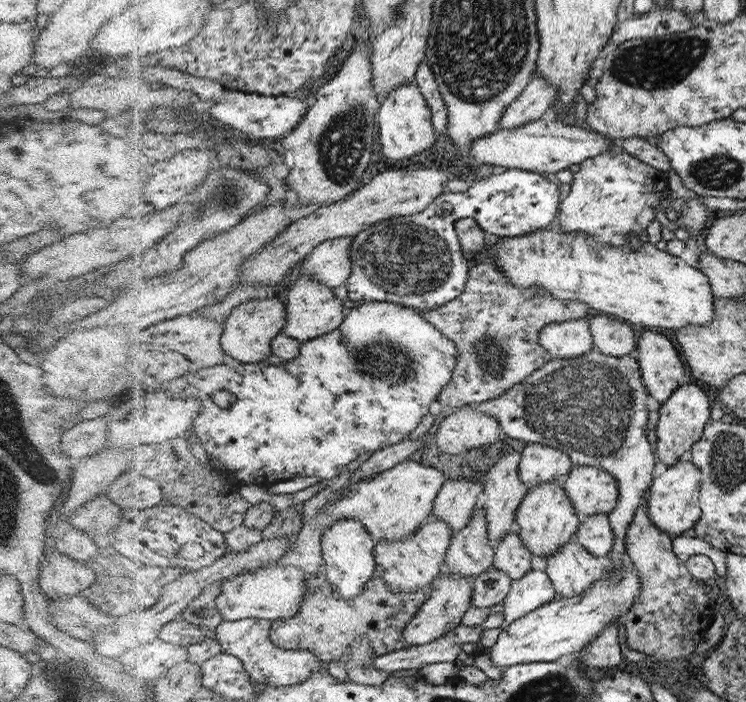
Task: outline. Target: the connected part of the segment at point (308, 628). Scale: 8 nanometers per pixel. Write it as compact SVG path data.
M378 575L367 584L363 594L355 599L347 599L335 589L329 596L317 591L305 599L298 616L273 622L272 640L280 648L310 650L328 664L334 661L350 664L350 649L362 637L368 639L378 657L408 649L411 645L403 639L404 628L426 602L426 596L427 591L394 592Z

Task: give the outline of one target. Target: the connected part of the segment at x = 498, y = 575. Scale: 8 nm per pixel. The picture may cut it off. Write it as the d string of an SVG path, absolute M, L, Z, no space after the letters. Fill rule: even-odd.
M490 568L473 580L472 606L488 608L502 604L511 589L512 578L500 569Z

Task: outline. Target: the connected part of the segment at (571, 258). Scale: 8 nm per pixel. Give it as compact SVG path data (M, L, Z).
M546 230L544 232L534 232L527 235L516 236L516 238L489 238L488 244L488 256L491 256L492 261L498 261L499 268L503 269L503 272L507 275L507 280L511 281L511 284L515 284L518 288L543 288L551 293L552 296L558 300L578 300L586 304L592 313L608 315L612 318L620 319L630 325L646 325L646 329L658 329L674 334L679 328L686 325L705 325L714 320L715 316L715 295L711 289L711 280L706 276L701 269L692 268L688 266L686 262L682 262L682 259L676 258L676 256L662 251L652 246L650 241L642 239L638 250L632 250L630 245L622 246L610 246L598 242L593 239L592 236L586 236L584 232L576 232L573 234L564 234L562 232L552 232L552 230Z

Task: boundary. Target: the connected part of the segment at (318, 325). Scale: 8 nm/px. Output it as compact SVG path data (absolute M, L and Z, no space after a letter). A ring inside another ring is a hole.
M301 275L297 283L291 286L288 297L289 323L284 330L285 334L301 340L302 343L313 341L319 336L324 336L338 330L347 319L344 314L344 300L341 299L335 289L320 279Z

